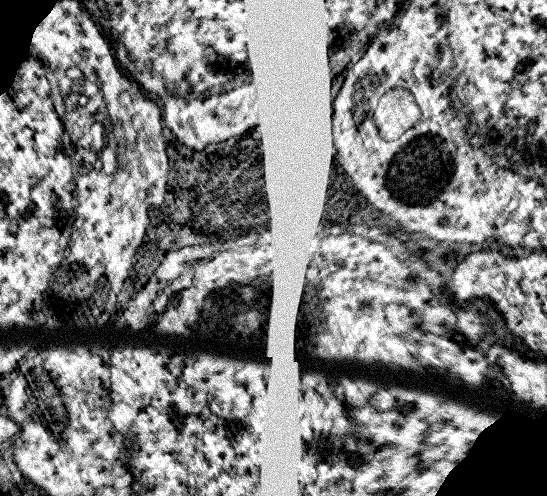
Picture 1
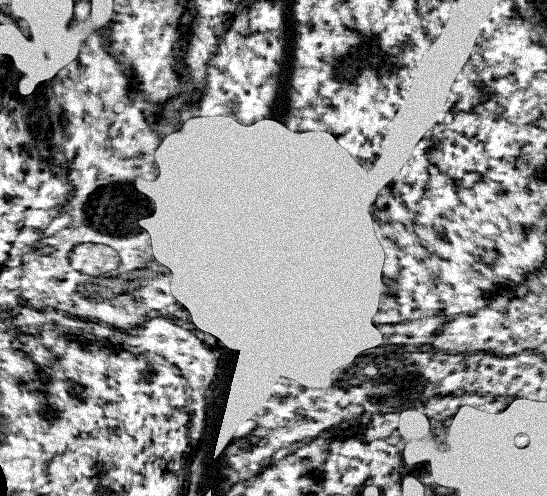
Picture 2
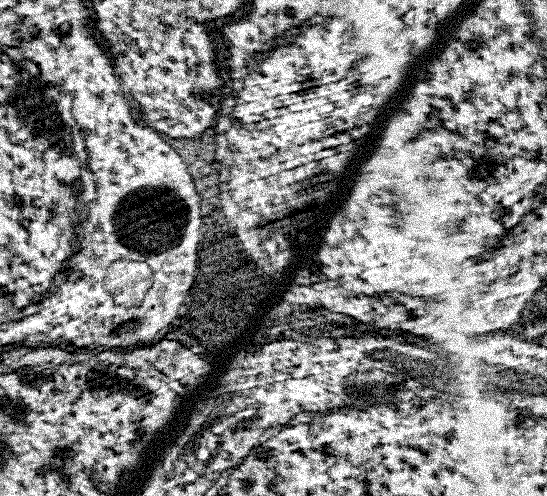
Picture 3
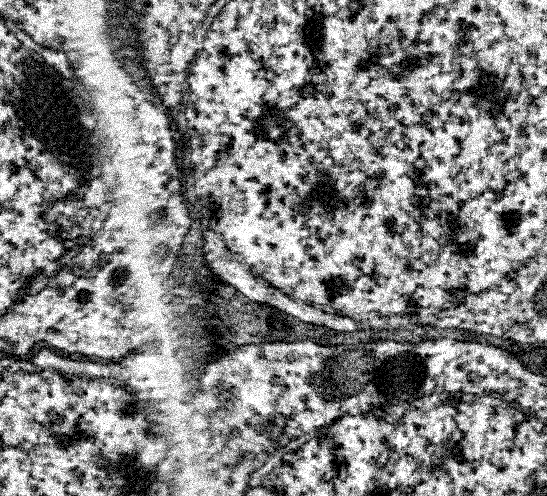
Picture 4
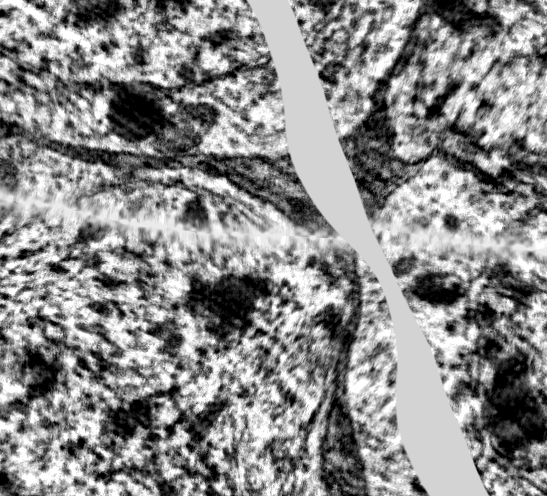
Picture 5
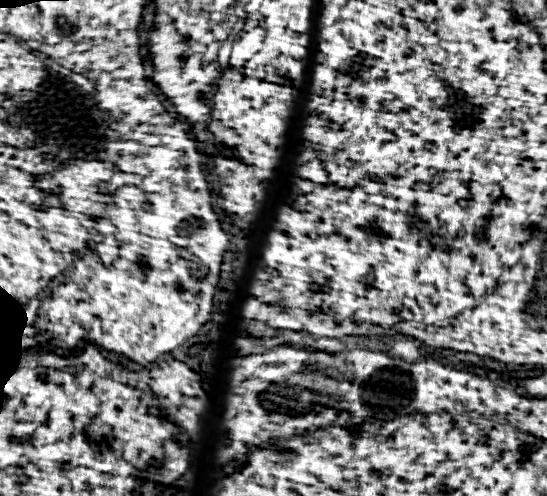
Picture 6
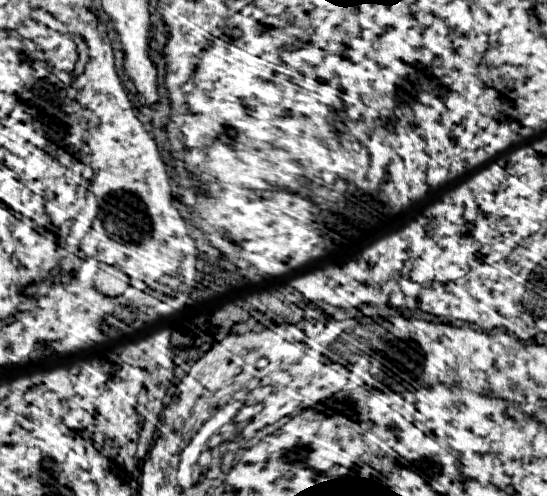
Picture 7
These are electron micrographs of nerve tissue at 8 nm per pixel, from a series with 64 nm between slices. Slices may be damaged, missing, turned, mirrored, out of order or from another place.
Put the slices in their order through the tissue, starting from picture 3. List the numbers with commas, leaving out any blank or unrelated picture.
3, 1, 2, 7, 5, 4, 6

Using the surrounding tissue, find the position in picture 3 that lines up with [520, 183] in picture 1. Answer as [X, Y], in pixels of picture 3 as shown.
[91, 132]

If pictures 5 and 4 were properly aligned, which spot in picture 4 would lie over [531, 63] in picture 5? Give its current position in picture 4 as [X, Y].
[52, 429]

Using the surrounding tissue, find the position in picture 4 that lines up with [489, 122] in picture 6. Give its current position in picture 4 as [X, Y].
[514, 110]

